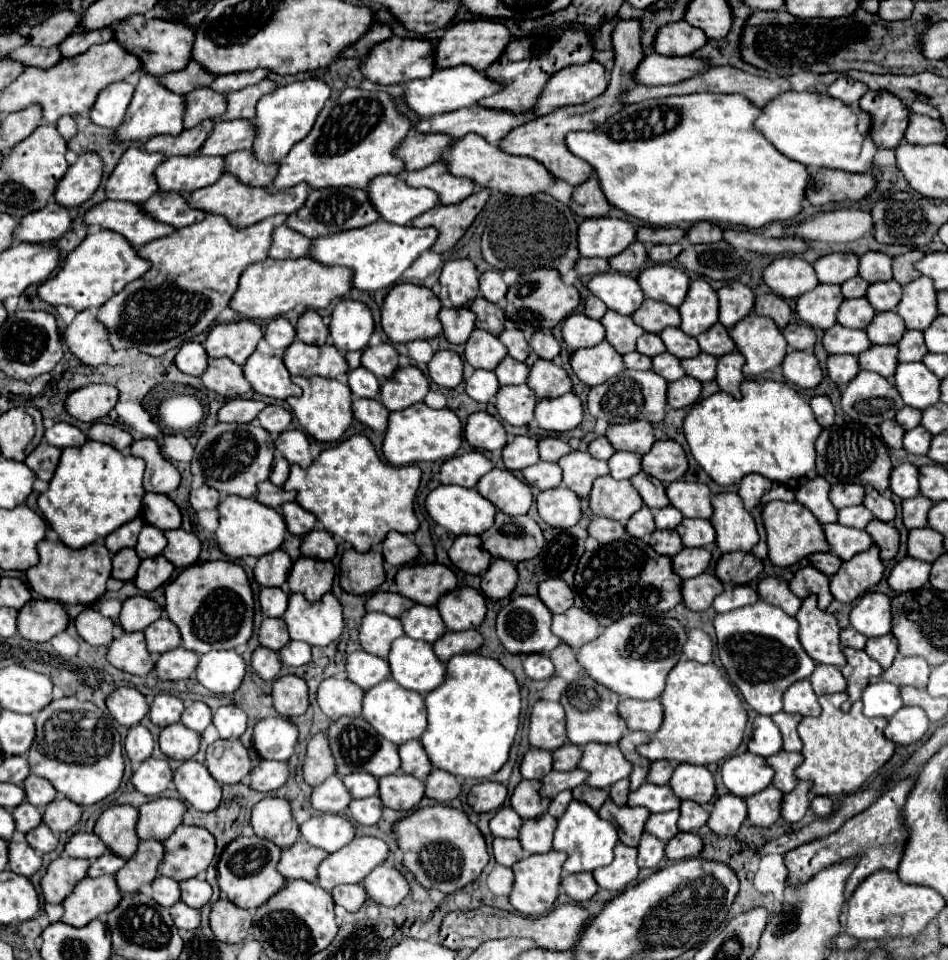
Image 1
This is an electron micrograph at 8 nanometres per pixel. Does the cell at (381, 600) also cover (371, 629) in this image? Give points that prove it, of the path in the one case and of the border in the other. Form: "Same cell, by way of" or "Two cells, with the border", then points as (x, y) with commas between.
Two cells, with the border (367, 612), (380, 612), (386, 615), (390, 615), (390, 617), (400, 618)

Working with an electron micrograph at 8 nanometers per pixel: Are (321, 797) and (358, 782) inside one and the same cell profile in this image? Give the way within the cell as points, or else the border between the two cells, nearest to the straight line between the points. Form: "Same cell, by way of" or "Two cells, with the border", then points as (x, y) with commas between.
Two cells, with the border (342, 778), (344, 785), (352, 794), (353, 799)

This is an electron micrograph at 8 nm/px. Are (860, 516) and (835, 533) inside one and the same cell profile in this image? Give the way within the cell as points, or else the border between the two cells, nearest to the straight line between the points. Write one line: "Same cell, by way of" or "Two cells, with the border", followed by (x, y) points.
Two cells, with the border (838, 522), (842, 525), (846, 525), (846, 527), (853, 527), (856, 529), (865, 530)

